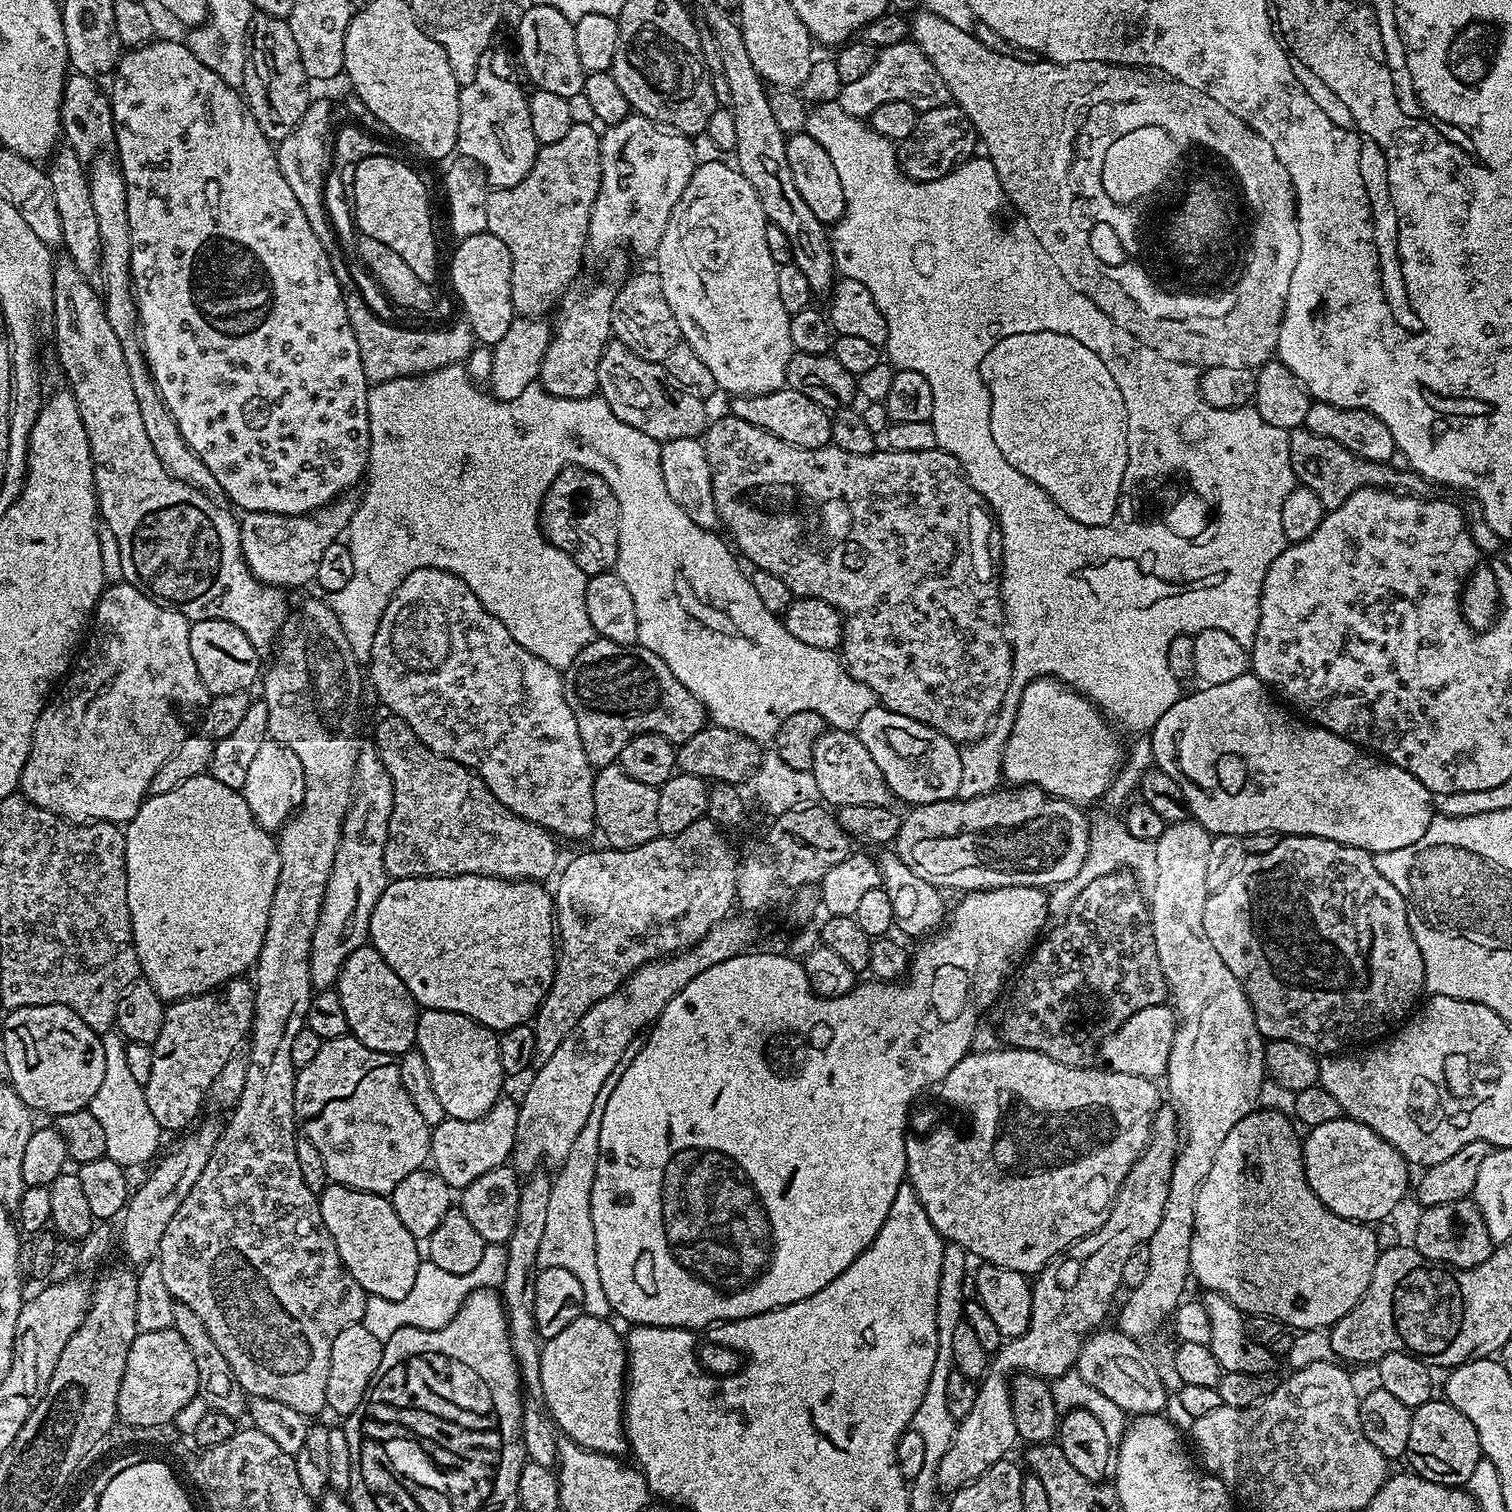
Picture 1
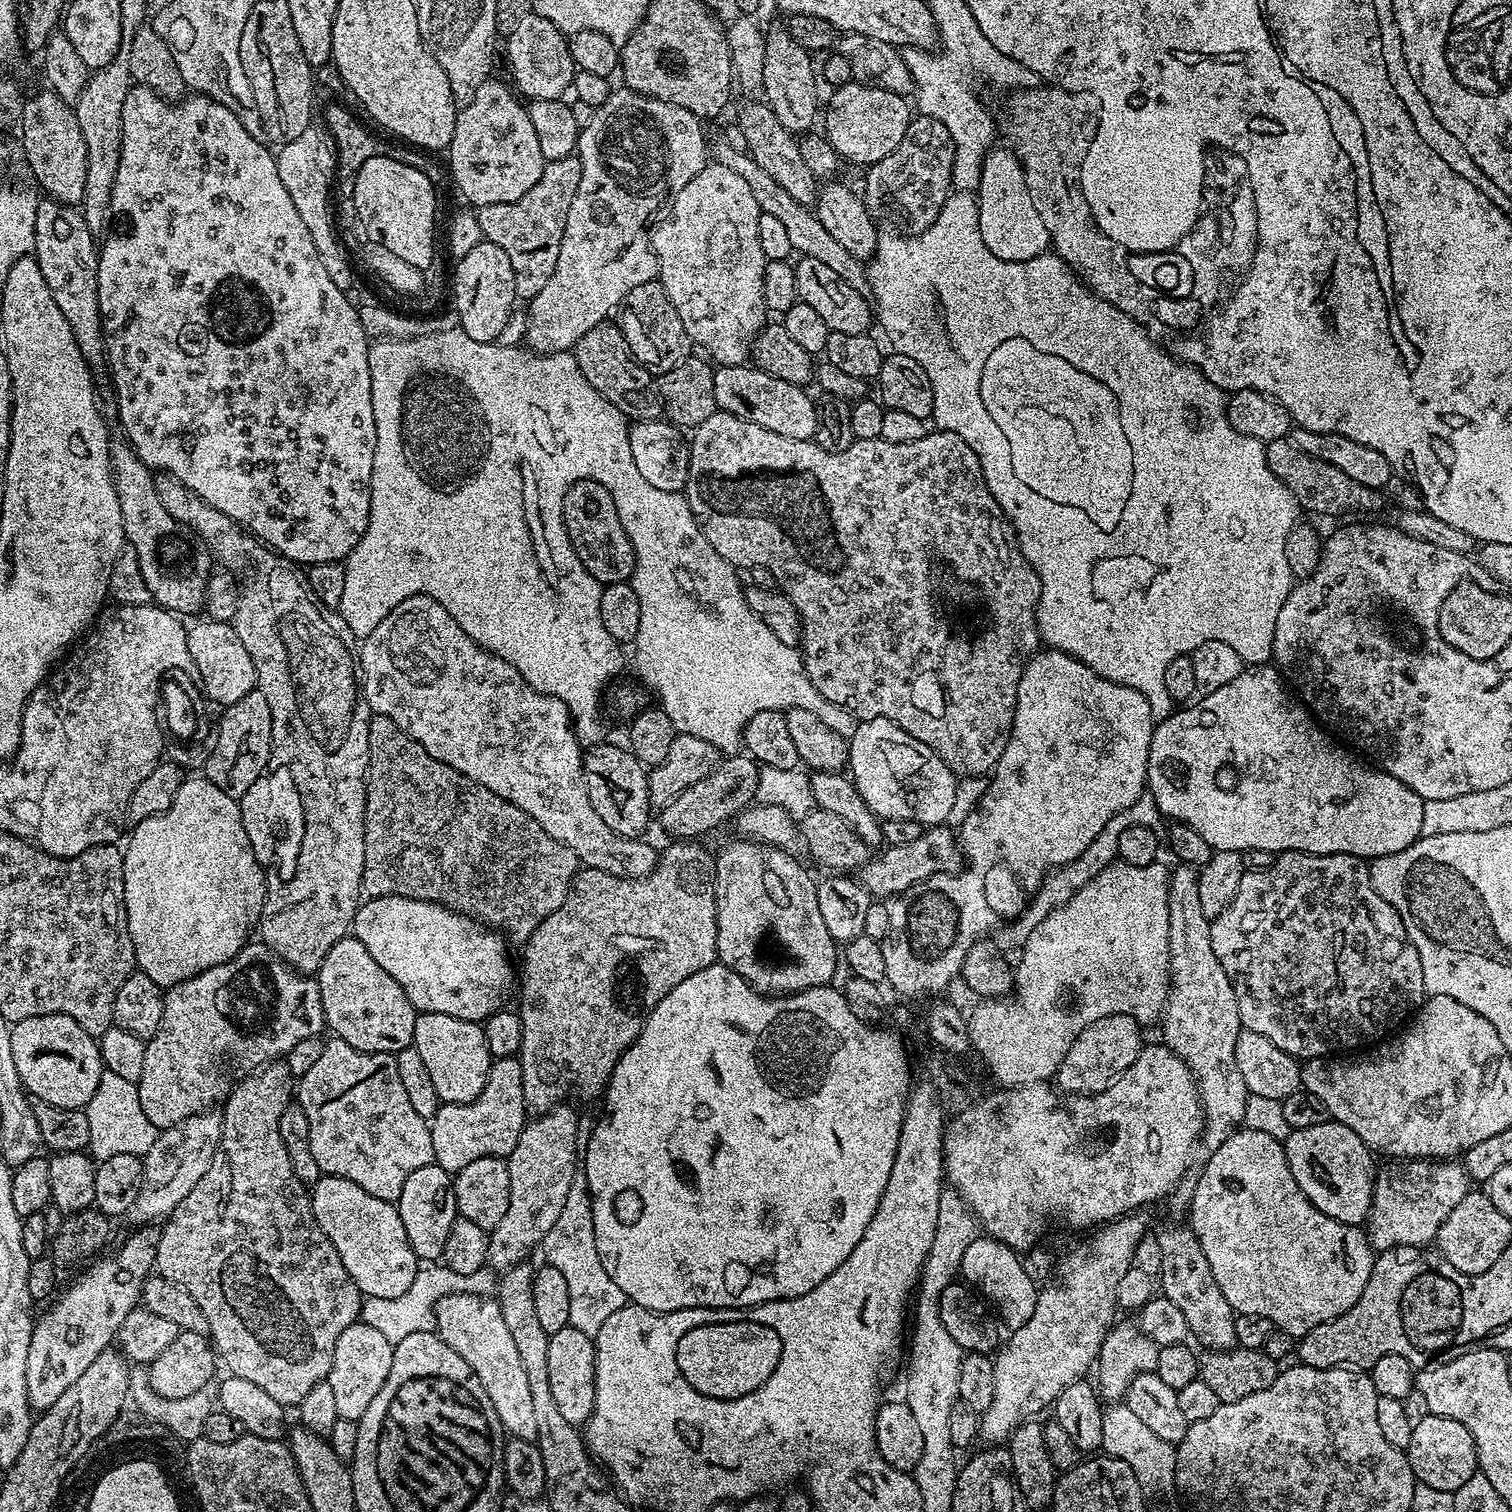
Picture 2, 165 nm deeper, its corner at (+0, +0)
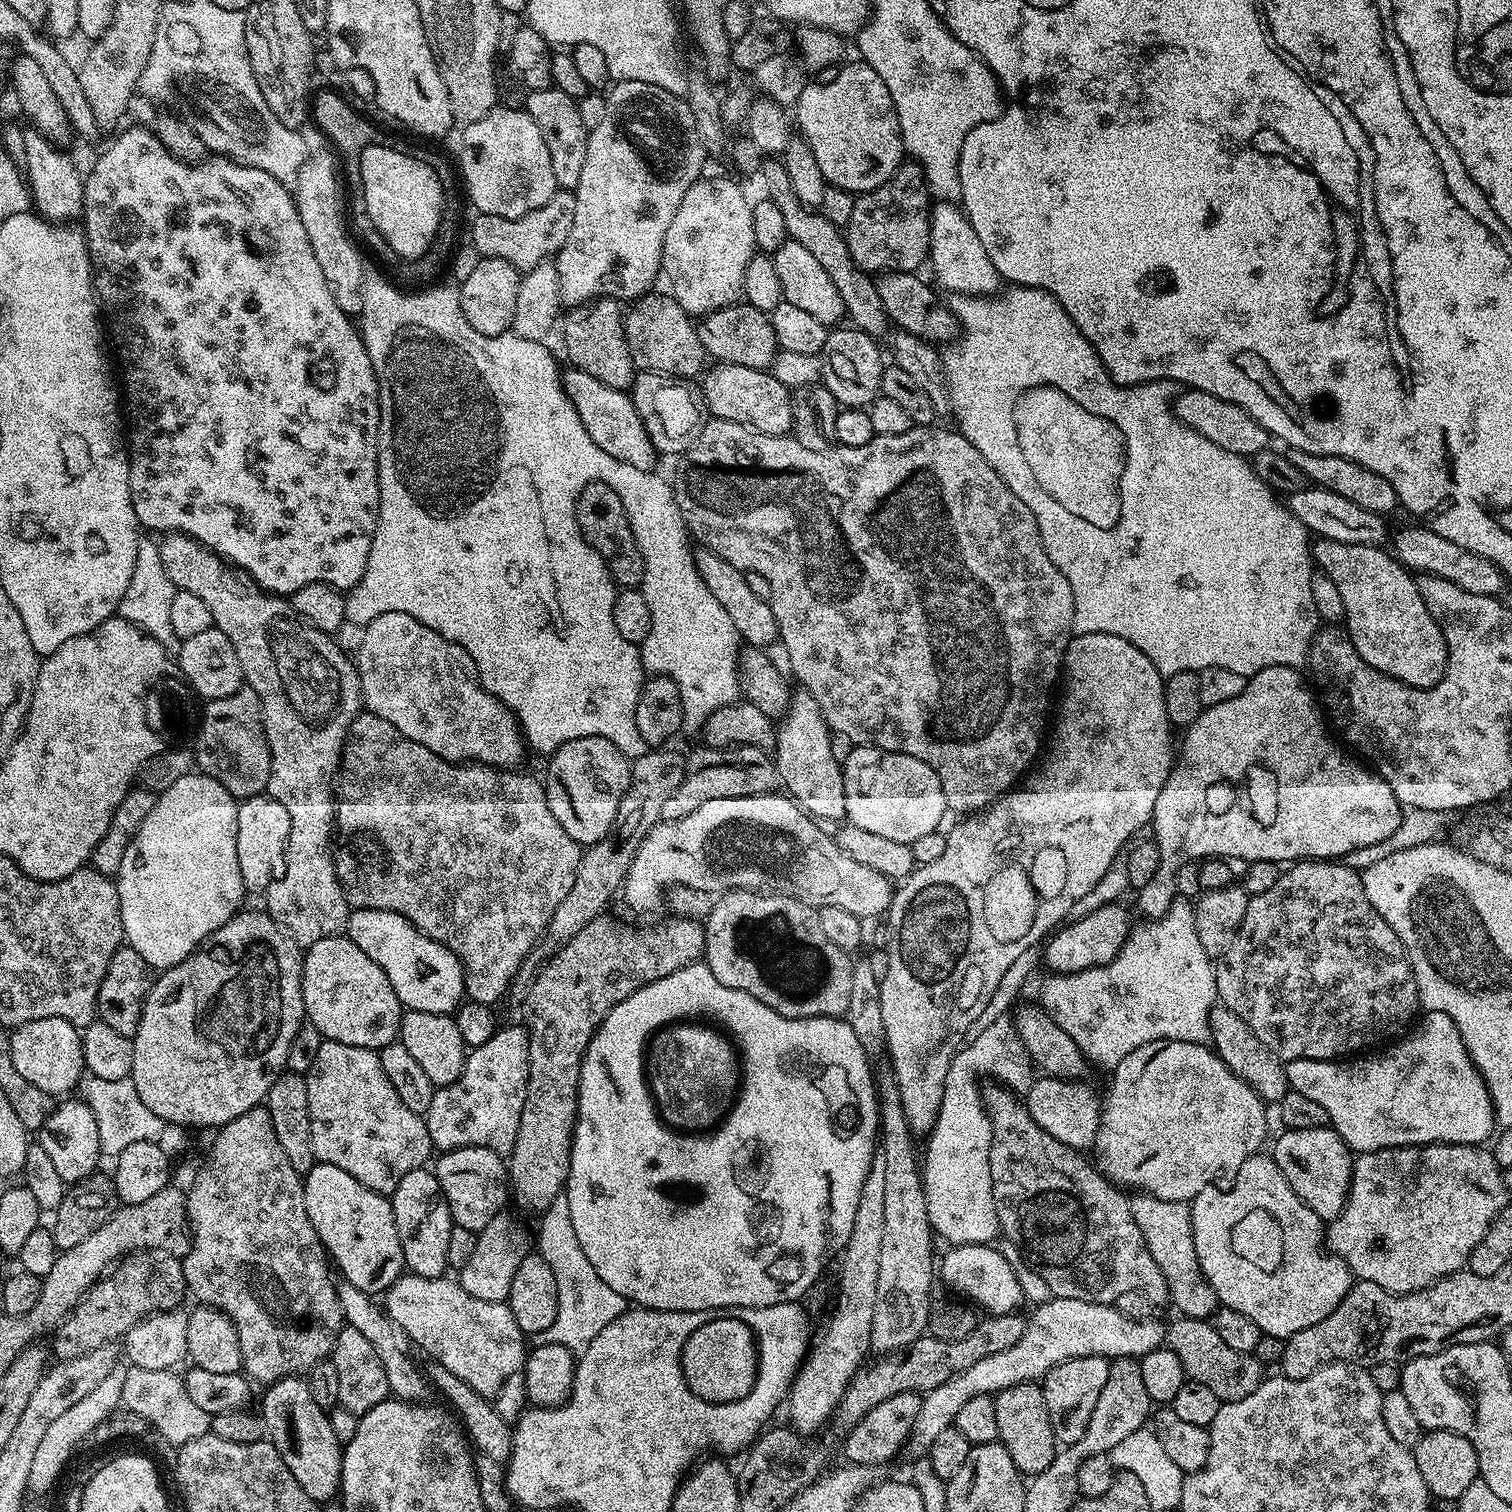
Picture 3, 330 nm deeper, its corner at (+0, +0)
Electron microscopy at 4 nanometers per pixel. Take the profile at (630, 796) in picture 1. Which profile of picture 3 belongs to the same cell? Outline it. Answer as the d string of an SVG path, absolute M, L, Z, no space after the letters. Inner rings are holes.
M591 736L574 738L566 742L561 748L551 753L547 760L548 773L542 776L542 783L546 794L546 806L550 806L550 814L558 818L558 826L562 826L562 830L566 830L566 834L570 834L570 838L574 838L574 842L581 846L596 844L602 838L606 838L618 814L618 802L622 802L622 794L626 794L630 786L632 766L629 757L624 756L622 750L614 746L614 742Z

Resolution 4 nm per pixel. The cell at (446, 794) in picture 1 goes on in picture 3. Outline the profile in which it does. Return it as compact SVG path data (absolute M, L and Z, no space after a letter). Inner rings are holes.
M364 710L354 718L350 726L348 741L344 743L344 751L340 753L340 771L334 785L336 876L344 887L344 897L348 899L349 909L390 910L394 914L402 914L422 934L434 938L434 942L446 946L460 959L460 964L464 967L464 991L467 999L493 1006L499 1005L499 1000L509 995L516 972L545 935L554 910L558 910L562 898L566 898L570 886L574 886L582 851L581 845L576 844L574 838L570 838L570 834L562 830L562 826L558 826L558 818L550 814L543 783L537 777L535 780L520 771L493 768L490 764L443 760L438 754L434 754L434 750L426 750L426 746L406 738L406 734L386 722L386 718L378 718L374 713Z

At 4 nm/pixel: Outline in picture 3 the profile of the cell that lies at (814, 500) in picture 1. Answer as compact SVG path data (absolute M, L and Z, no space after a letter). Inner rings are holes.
M712 418L696 433L696 441L679 457L678 463L680 465L676 468L676 477L671 477L670 483L672 492L676 496L676 505L680 516L684 520L684 527L695 539L696 536L700 539L699 543L703 547L718 554L726 562L730 562L730 566L739 568L741 572L757 572L762 574L762 578L766 578L766 582L770 582L768 603L772 605L772 613L778 622L779 643L781 645L784 643L788 664L792 667L797 682L800 683L799 687L812 696L814 702L818 702L818 710L824 715L829 729L837 736L850 738L853 746L868 744L871 748L881 748L898 754L910 754L910 758L918 758L922 762L926 762L926 766L930 766L930 770L934 770L934 774L938 774L938 782L942 782L942 794L946 794L949 809L953 813L960 812L956 814L971 814L988 807L1005 792L1015 789L1021 777L1033 767L1034 761L1041 755L1040 739L1044 736L1044 719L1048 716L1048 707L1051 704L1053 707L1054 704L1052 687L1055 684L1057 687L1058 681L1061 679L1064 651L1067 650L1068 643L1071 642L1074 635L1072 626L1074 622L1074 594L1070 590L1070 582L1066 582L1062 570L1058 570L1058 566L1054 566L1054 562L1050 562L1040 537L1038 522L1034 522L1034 514L1030 514L1030 506L1026 506L1026 502L1022 502L1022 498L1018 498L1018 494L1014 494L1010 490L1010 486L1006 486L1006 482L1002 482L1002 478L993 470L990 462L986 462L986 458L982 458L980 451L960 431L952 429L951 432L948 428L936 427L913 426L906 434L874 435L872 440L866 442L864 446L854 446L853 448L833 446L826 450L806 450L806 446L802 446L791 435L771 436L756 432L738 422Z

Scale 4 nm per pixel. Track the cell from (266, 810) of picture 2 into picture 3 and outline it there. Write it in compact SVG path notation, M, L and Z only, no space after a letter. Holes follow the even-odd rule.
M267 794L249 796L239 801L238 834L236 835L238 870L242 874L244 887L249 893L267 893L274 881L284 877L289 838L290 814L286 806L282 806L282 802Z

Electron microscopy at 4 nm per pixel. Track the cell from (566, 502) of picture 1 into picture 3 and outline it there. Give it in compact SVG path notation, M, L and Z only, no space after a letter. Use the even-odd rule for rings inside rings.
M608 484L586 485L576 500L576 521L585 542L604 559L613 581L626 588L640 588L644 582L644 559L630 530L628 512L618 494L614 494Z

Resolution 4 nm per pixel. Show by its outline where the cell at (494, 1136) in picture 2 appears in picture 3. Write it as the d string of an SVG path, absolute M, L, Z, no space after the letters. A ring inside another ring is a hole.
M519 1023L509 1028L497 1027L494 1038L471 1049L464 1062L464 1073L444 1088L437 1088L430 1110L423 1113L424 1125L437 1153L455 1148L489 1148L505 1158L512 1155L514 1138L518 1138L518 1122L528 1093L528 1030Z

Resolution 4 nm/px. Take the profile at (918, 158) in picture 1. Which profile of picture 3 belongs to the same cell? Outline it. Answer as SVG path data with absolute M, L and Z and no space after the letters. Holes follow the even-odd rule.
M912 162L901 163L896 172L882 186L869 192L861 192L854 199L854 214L846 229L848 253L854 263L867 274L885 272L916 272L920 263L928 260L930 240L930 193L924 173Z

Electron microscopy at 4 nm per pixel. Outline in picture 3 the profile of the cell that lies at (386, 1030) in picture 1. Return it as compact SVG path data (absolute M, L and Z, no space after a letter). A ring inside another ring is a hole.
M347 935L327 936L318 942L307 945L302 956L300 970L300 989L304 999L304 1015L307 1023L312 1024L326 1040L346 1042L346 1046L362 1046L379 1050L393 1043L400 1035L400 1017L402 1005L398 994L394 994L394 986L390 986L390 978L374 962L354 946Z

